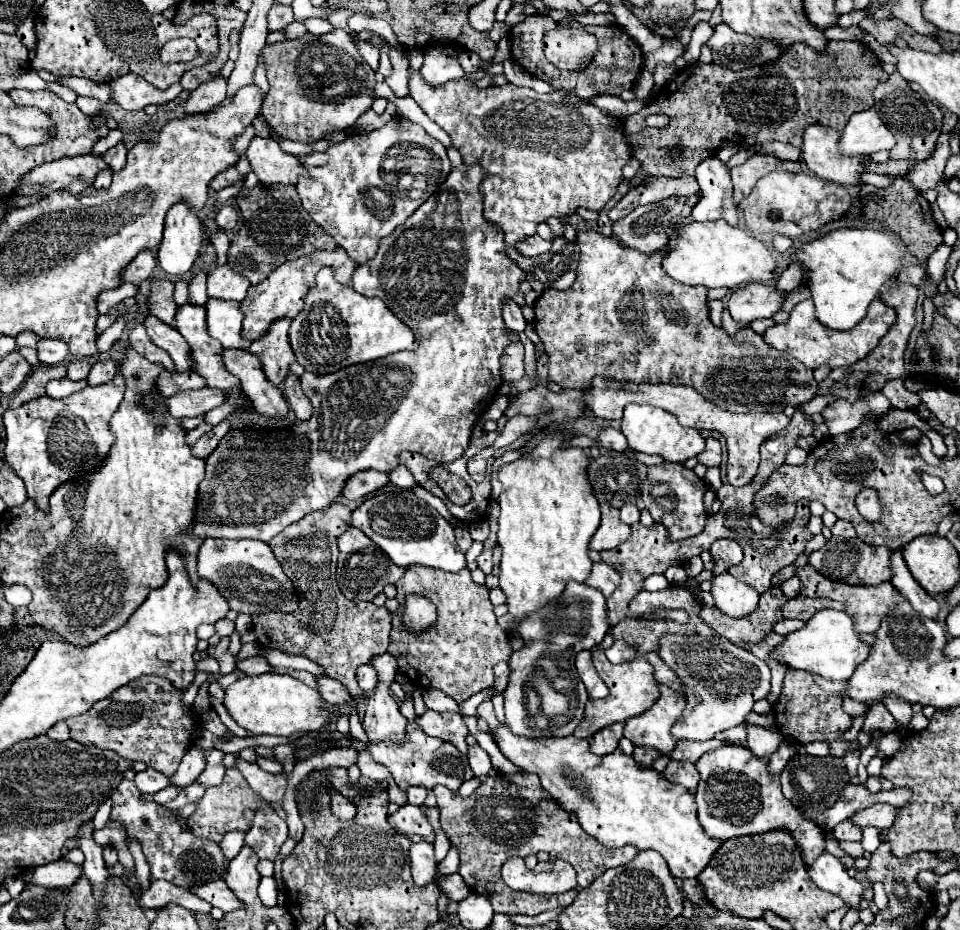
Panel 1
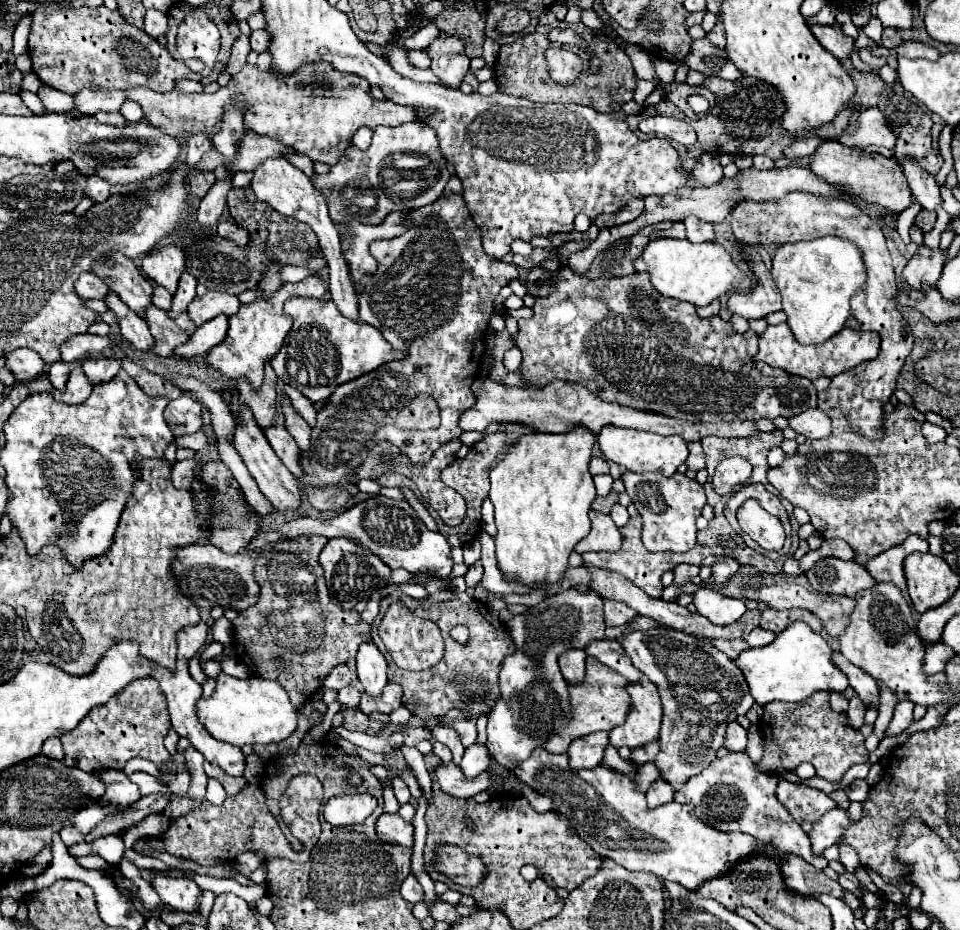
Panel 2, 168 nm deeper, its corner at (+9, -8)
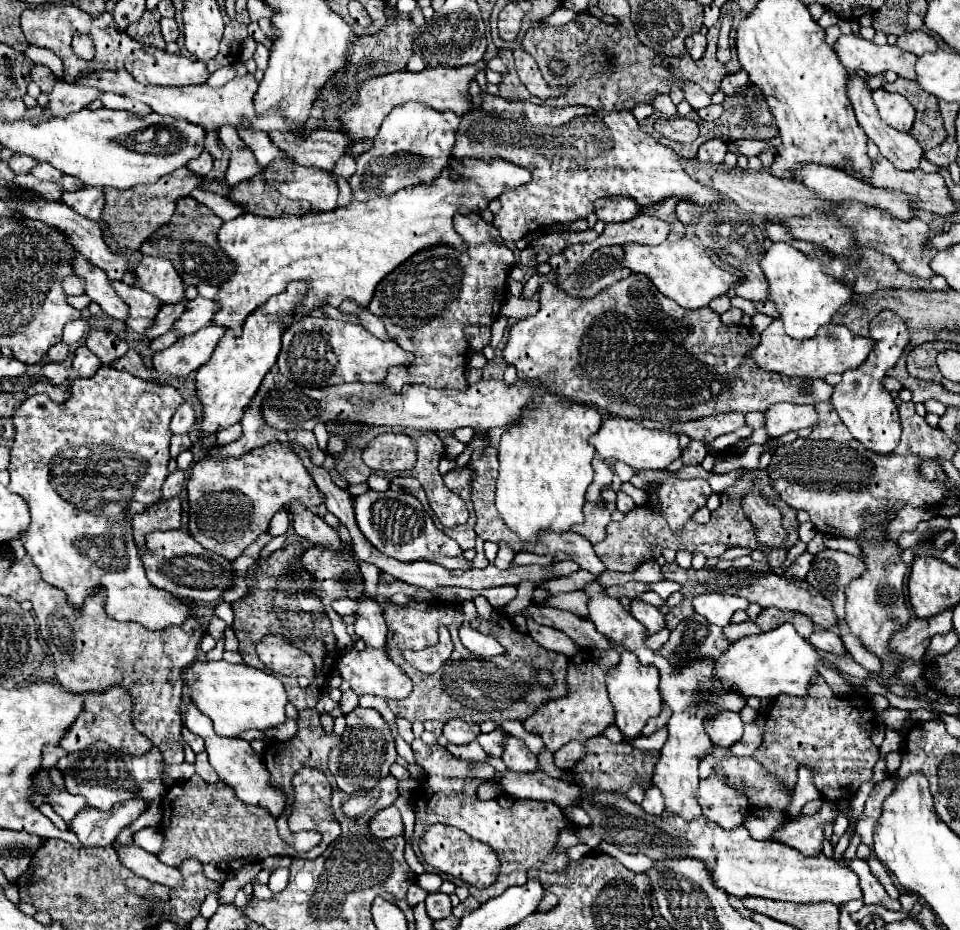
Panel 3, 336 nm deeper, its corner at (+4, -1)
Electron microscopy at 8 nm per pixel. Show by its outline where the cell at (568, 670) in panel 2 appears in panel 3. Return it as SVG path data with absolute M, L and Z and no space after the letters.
M526 621L526 625L528 625L528 633L532 635L532 639L536 639L536 643L540 643L548 651L556 651L566 657L574 657L580 651L576 643L558 629L548 629L544 625L538 625L536 621Z

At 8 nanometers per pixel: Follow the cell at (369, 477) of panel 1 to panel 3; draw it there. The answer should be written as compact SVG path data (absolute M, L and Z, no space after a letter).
M268 443L236 459L206 457L194 463L186 489L190 489L188 529L192 537L202 547L232 561L242 555L248 543L268 531L272 515L282 505L292 499L300 499L310 509L324 503L324 495L288 443Z

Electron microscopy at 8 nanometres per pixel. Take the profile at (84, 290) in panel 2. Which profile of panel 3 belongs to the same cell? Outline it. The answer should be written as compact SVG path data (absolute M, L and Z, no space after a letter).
M68 275L64 279L64 293L66 295L82 295L84 293L84 279L78 275Z

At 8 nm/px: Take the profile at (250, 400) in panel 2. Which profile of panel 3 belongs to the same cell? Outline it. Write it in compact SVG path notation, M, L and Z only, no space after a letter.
M268 373L258 389L258 393L254 395L252 403L248 405L248 409L244 411L244 417L240 421L242 425L242 435L240 439L236 439L234 443L228 443L228 445L216 445L210 455L216 455L216 457L240 457L244 455L246 451L252 451L256 447L264 447L268 443L274 443L274 441L280 441L280 443L286 443L288 437L284 431L278 431L274 427L270 427L264 417L262 417L262 401L266 397L266 393L270 391L270 385L274 385L274 373Z

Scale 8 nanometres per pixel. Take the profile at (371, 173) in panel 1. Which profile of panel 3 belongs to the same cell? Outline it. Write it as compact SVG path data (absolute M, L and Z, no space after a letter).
M404 103L396 107L382 123L380 133L374 137L372 149L368 149L362 155L356 155L356 173L348 179L352 187L352 201L368 201L372 197L390 197L396 191L412 185L432 185L440 173L448 167L452 147L454 147L454 133L458 127L458 115L452 113L438 113L430 107L424 107L420 103Z

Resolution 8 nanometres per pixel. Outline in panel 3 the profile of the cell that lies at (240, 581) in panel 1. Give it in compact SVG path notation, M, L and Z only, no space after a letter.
M158 531L150 533L146 539L146 553L142 555L144 569L148 581L164 589L176 597L192 599L192 601L218 601L222 599L224 591L230 589L236 581L236 571L232 561L206 551L190 533L186 531Z

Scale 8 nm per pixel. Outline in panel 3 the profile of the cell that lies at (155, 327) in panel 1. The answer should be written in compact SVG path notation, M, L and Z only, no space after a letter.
M76 253L74 273L86 279L86 295L94 303L98 303L104 309L104 313L108 313L112 319L116 319L120 323L126 323L126 319L130 315L130 307L124 303L122 297L116 295L108 275L102 269L94 267L80 253Z

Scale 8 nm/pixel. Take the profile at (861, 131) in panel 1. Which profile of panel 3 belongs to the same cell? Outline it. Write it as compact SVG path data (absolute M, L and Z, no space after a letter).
M876 89L872 93L872 99L878 107L880 117L894 129L898 131L910 131L912 123L914 123L914 107L898 93L888 93L884 89Z

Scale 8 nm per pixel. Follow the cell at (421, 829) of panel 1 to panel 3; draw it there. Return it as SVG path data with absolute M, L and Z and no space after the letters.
M392 805L388 809L380 809L370 823L370 831L372 835L376 835L378 839L390 839L390 837L398 837L404 835L404 823L400 817L400 811Z

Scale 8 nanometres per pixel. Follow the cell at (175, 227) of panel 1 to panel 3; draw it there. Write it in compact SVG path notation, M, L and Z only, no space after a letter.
M146 255L136 267L136 277L140 279L138 287L156 295L162 303L178 303L184 297L184 283L174 263L166 257Z

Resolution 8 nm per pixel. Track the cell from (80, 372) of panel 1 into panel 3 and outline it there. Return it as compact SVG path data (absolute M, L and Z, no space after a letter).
M46 363L44 367L42 367L42 373L50 379L50 383L54 383L54 385L64 385L66 381L68 381L68 369L66 369L66 365L64 363Z

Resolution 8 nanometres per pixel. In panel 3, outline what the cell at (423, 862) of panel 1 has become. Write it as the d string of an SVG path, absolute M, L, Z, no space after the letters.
M412 885L410 889L408 889L408 905L416 905L416 903L420 903L420 901L424 901L426 899L426 895L428 895L428 891L424 891L420 885Z

